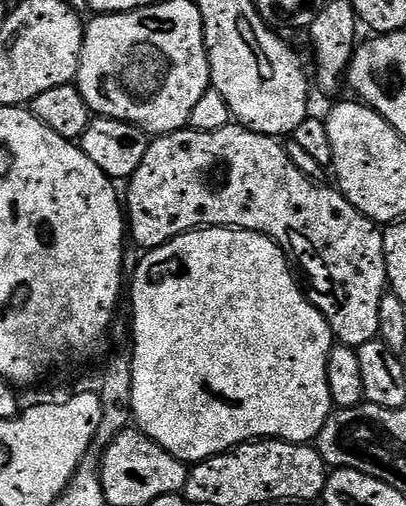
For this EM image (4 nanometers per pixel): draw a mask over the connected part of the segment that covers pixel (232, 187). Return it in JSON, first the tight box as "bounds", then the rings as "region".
{"bounds":[125,124,388,347],"region":[[[232,124],[221,128],[217,132],[201,132],[184,128],[176,130],[173,134],[164,134],[152,141],[149,152],[145,152],[145,160],[141,160],[141,168],[126,183],[125,190],[125,222],[129,227],[129,234],[135,237],[135,242],[140,246],[140,251],[155,250],[165,245],[170,238],[179,234],[187,234],[191,230],[210,228],[213,226],[225,226],[238,228],[240,230],[252,230],[258,234],[267,234],[283,249],[284,254],[293,263],[294,269],[301,275],[302,285],[305,287],[307,299],[315,305],[325,316],[329,324],[334,341],[336,343],[359,347],[361,344],[369,344],[369,340],[379,337],[379,309],[383,295],[388,293],[387,269],[385,268],[385,248],[383,247],[383,230],[371,219],[366,218],[361,211],[347,199],[338,189],[330,185],[314,182],[312,178],[306,178],[302,172],[295,167],[291,157],[287,155],[286,149],[274,138],[268,138],[266,134],[254,134],[246,126]]]}

